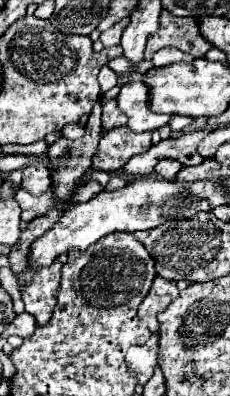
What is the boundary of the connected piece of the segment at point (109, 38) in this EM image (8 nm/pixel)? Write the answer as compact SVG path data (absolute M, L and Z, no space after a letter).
M124 18L122 22L118 22L116 26L112 26L112 28L108 28L108 30L104 30L102 34L100 34L100 40L102 40L102 44L108 48L108 46L118 46L120 44L120 36L122 36L122 32L124 32L124 28L128 26L128 18Z

